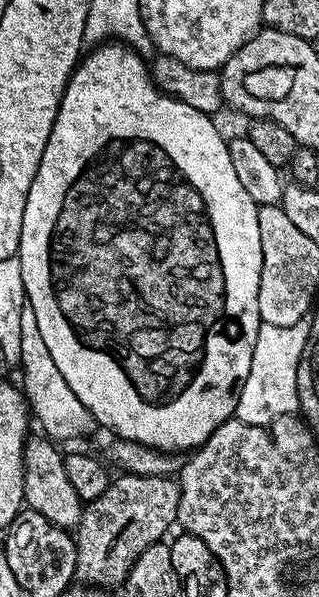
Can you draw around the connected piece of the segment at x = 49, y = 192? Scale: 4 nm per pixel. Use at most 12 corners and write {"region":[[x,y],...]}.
{"region":[[113,40],[23,208],[25,297],[118,439],[192,452],[261,327],[226,135]]}

